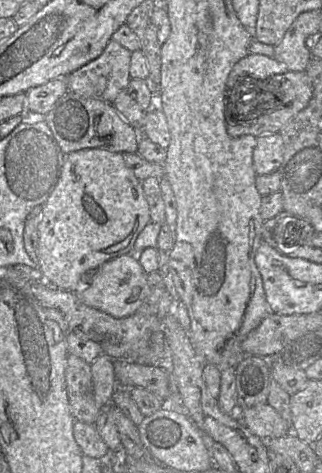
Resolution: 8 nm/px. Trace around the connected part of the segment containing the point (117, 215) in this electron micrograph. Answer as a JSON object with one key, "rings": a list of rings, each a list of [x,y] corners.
{"rings":[[[87,148],[67,154],[60,172],[58,182],[43,205],[41,220],[38,225],[39,238],[37,255],[39,260],[39,272],[43,281],[59,290],[76,292],[77,290],[86,289],[89,286],[87,282],[92,278],[96,269],[101,264],[120,255],[127,254],[132,250],[137,236],[150,221],[150,210],[142,188],[142,181],[139,180],[134,175],[133,171],[126,166],[122,153],[109,152],[102,149]]]}

